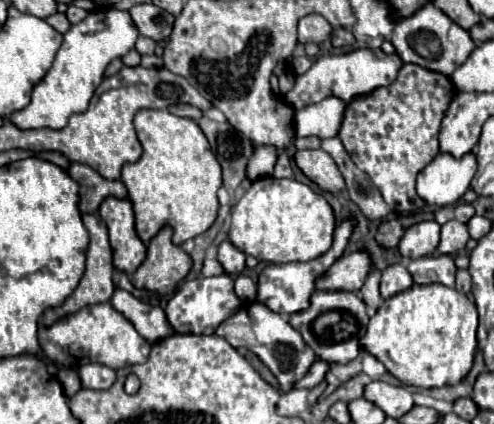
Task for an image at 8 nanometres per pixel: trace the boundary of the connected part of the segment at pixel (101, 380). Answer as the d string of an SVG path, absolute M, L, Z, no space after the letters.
M88 363L78 367L78 377L82 389L110 389L114 385L116 371L100 363Z

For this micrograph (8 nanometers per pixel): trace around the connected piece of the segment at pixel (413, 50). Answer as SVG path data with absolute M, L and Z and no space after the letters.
M432 3L418 9L412 17L406 17L394 25L392 37L390 37L396 53L404 63L414 63L420 67L426 67L430 71L442 73L446 77L452 75L452 71L462 65L470 51L474 49L474 41L470 39L468 31L458 27L452 19L448 19L440 9L436 9Z

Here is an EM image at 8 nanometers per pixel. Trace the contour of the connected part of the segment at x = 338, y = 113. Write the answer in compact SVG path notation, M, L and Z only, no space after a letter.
M326 97L320 103L306 105L304 109L294 113L294 131L296 137L336 137L342 125L346 103L338 97Z

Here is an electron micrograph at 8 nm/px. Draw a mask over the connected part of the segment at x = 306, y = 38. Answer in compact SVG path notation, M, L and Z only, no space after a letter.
M306 15L298 21L300 43L322 43L332 33L332 25L322 15Z

